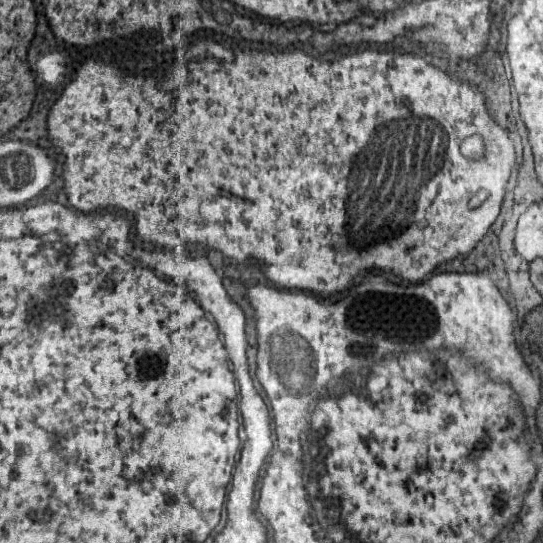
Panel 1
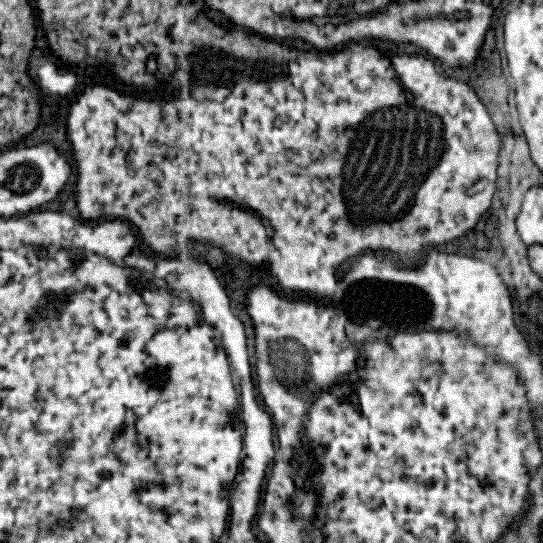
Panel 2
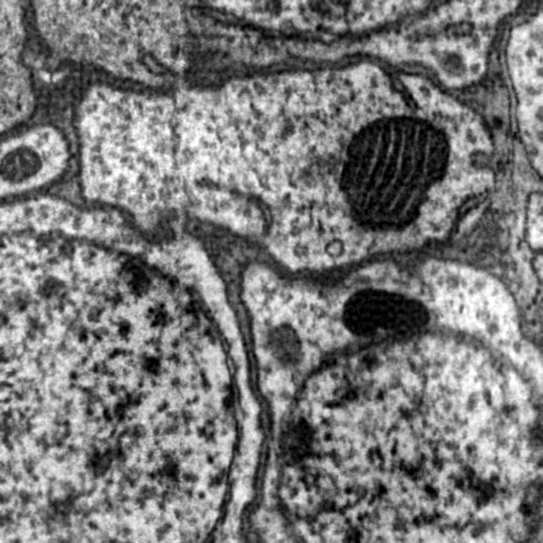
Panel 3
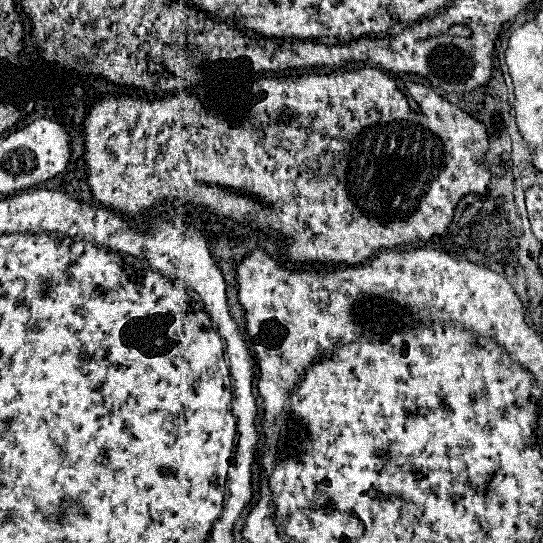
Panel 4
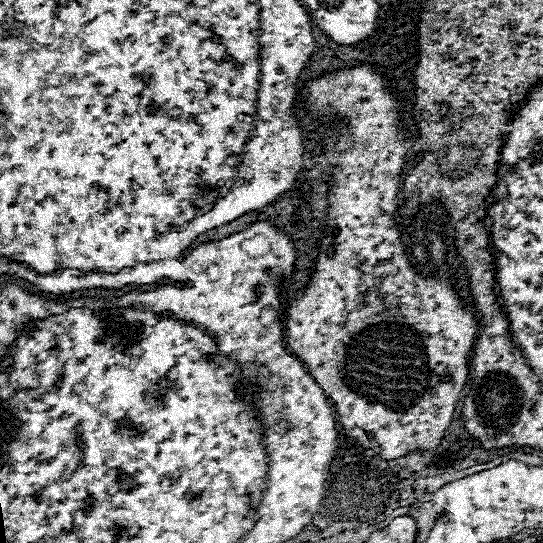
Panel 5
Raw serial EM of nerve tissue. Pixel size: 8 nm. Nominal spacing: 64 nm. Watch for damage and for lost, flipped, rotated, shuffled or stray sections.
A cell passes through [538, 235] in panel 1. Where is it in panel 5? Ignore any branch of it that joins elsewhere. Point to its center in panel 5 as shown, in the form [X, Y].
[392, 542]

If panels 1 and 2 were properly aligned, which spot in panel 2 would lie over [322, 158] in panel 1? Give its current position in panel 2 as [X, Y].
[319, 146]

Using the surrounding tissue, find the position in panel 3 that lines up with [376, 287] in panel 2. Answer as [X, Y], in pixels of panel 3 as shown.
[379, 299]

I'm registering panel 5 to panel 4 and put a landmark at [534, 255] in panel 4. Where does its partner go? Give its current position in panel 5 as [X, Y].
[342, 536]

